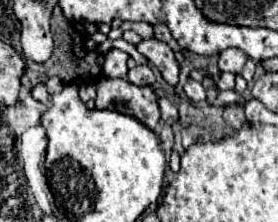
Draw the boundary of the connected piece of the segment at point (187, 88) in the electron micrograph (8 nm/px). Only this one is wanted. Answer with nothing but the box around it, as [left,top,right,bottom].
[184,78,206,102]

